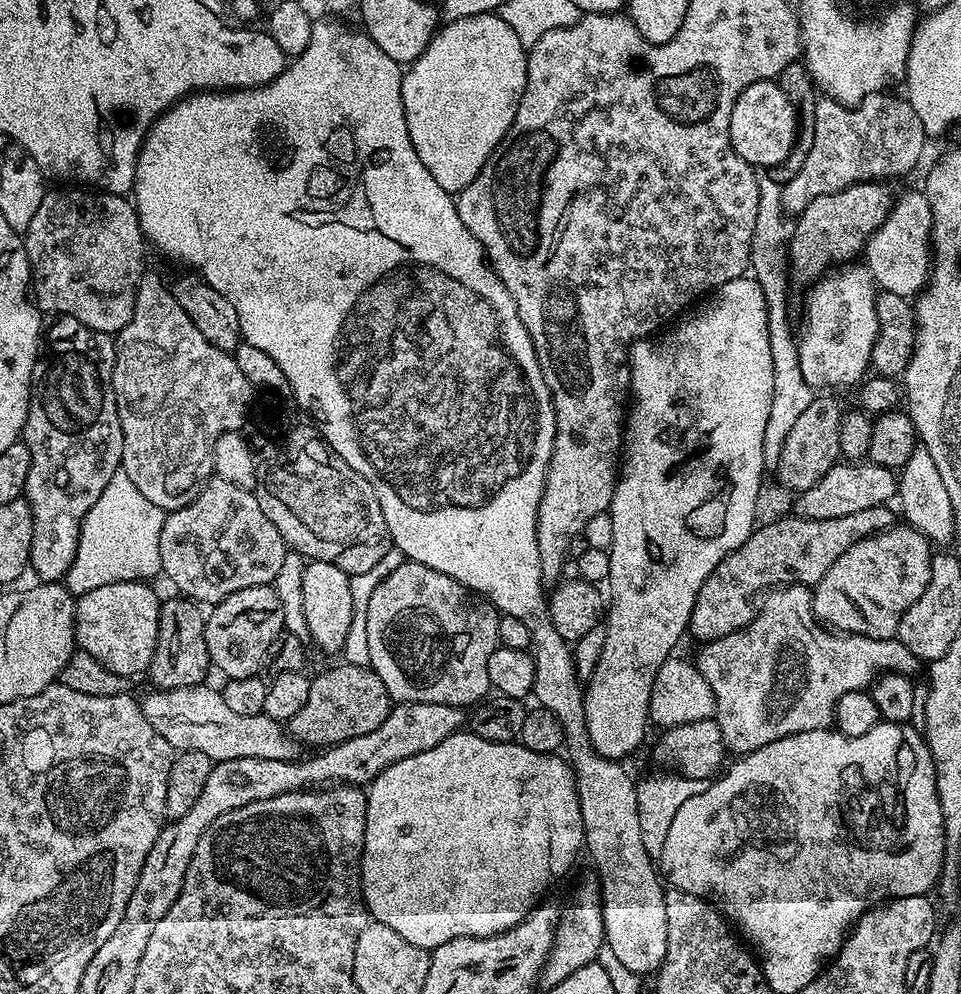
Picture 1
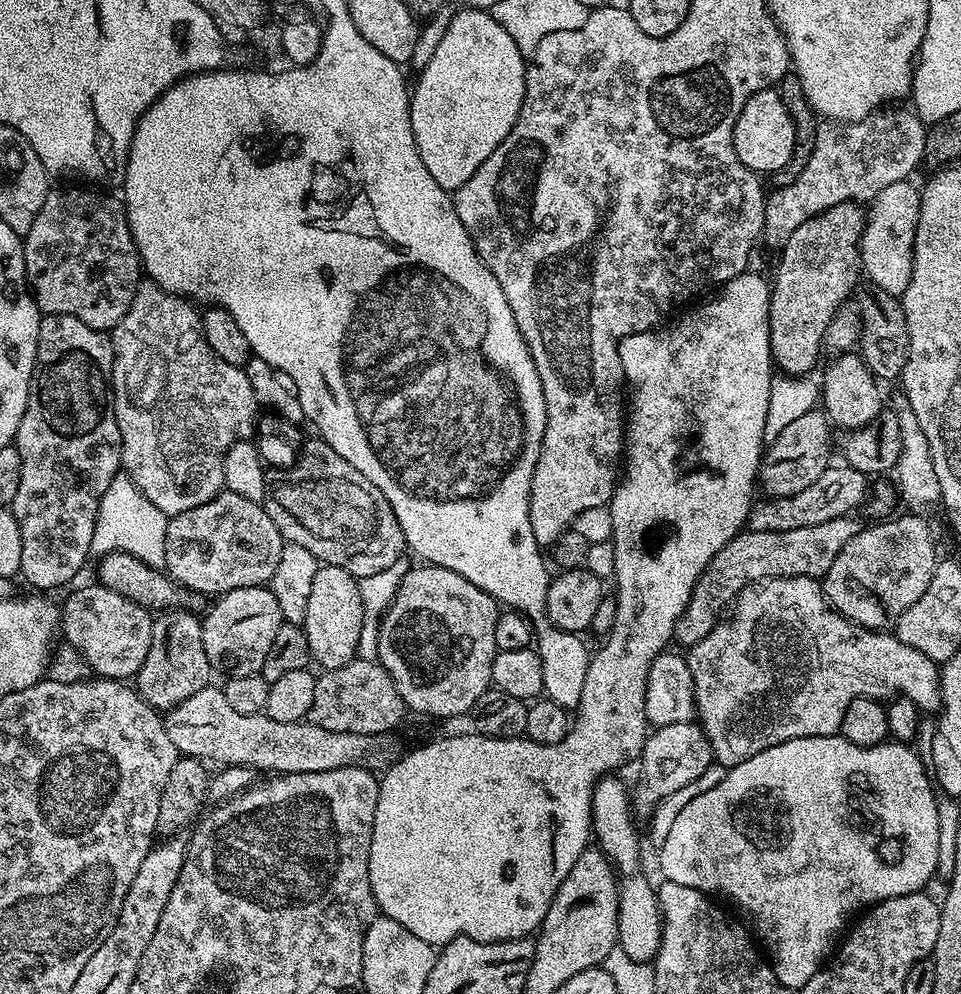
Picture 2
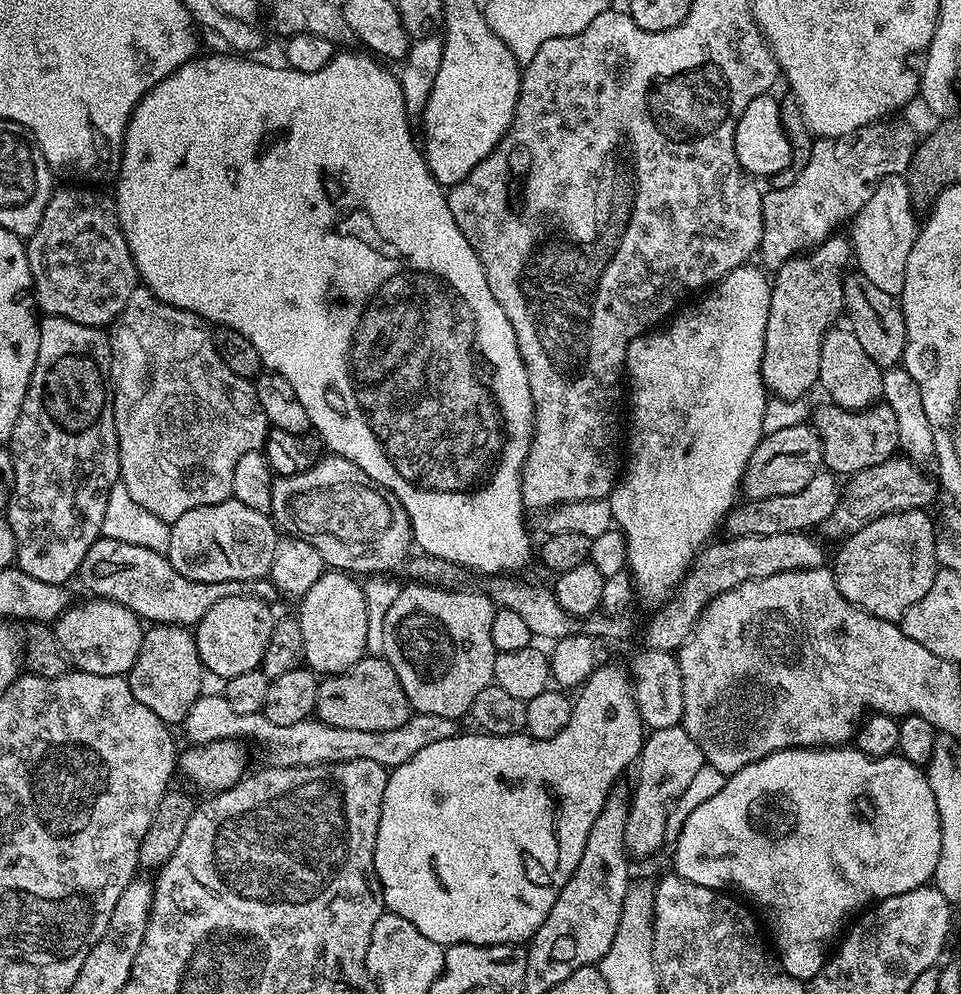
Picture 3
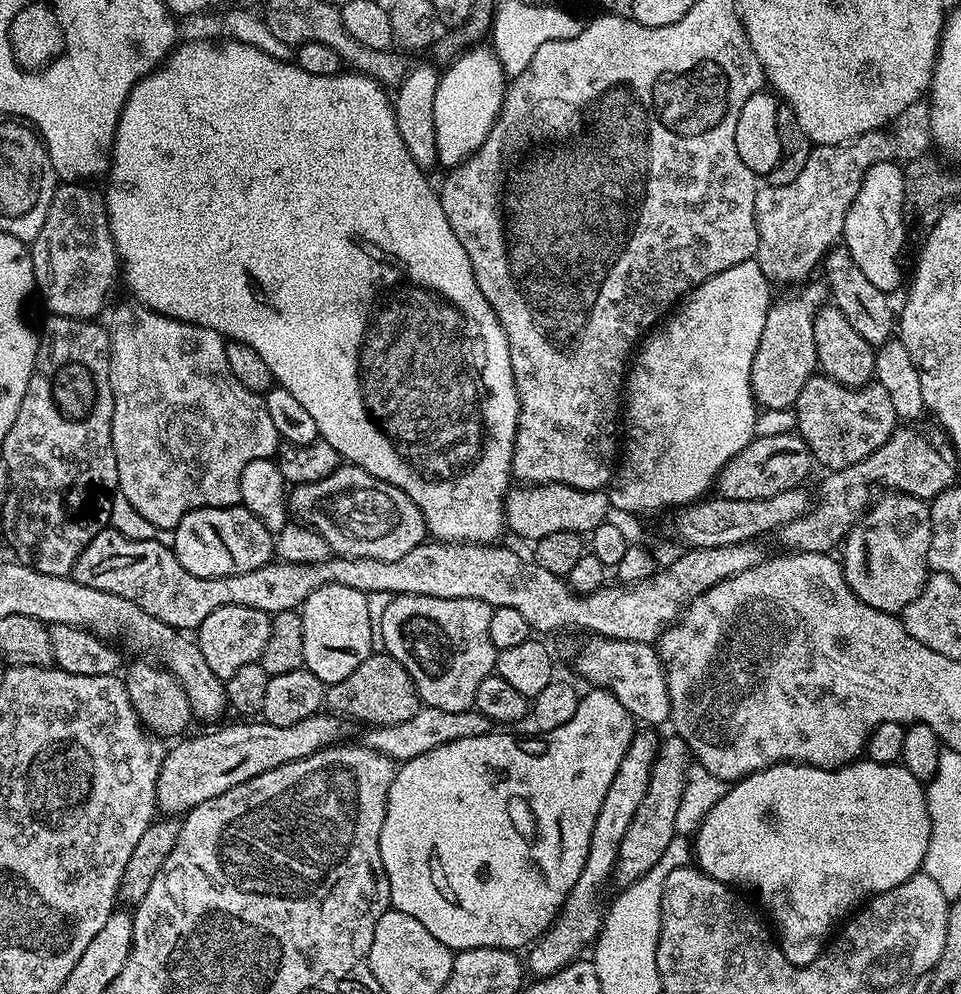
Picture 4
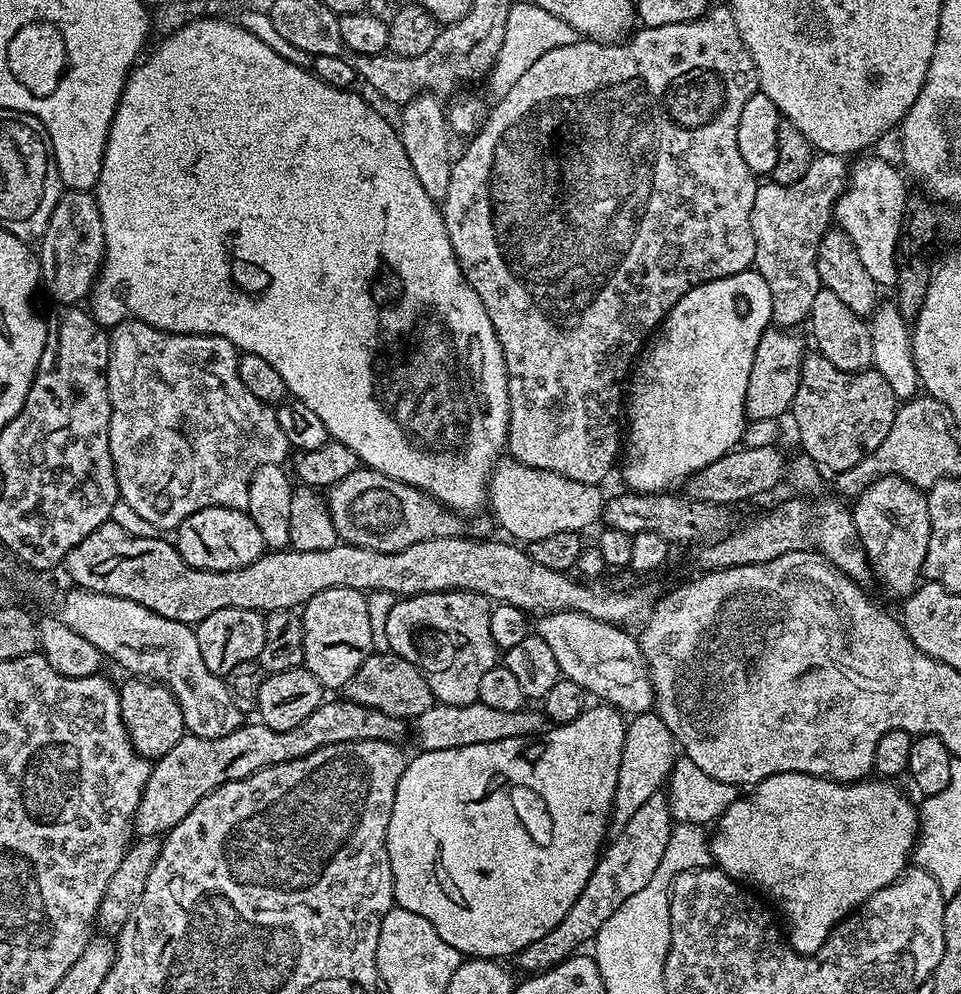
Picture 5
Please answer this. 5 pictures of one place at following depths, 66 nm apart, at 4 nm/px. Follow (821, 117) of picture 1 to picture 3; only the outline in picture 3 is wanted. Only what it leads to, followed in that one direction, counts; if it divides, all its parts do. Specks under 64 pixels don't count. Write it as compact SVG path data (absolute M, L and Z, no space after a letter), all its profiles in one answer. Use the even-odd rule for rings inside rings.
M877 122L860 128L851 136L826 136L817 139L812 146L810 162L790 186L772 188L763 193L762 202L762 238L758 249L759 259L768 270L781 268L787 260L792 260L822 243L826 237L837 231L839 220L847 221L855 218L870 200L870 194L887 176L898 176L907 173L910 158L916 152L918 135L908 124L888 124L892 122Z

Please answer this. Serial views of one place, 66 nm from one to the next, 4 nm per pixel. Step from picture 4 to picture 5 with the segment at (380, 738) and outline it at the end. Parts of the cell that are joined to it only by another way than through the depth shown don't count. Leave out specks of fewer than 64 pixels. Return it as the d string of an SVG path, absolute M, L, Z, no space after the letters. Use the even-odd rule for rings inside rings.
M433 703L430 710L426 710L414 720L414 736L419 746L425 752L434 750L450 750L458 746L478 746L486 742L498 742L502 738L535 737L543 733L546 728L546 717L543 711L536 712L532 706L525 706L518 710L493 710L491 706L482 703L453 704Z

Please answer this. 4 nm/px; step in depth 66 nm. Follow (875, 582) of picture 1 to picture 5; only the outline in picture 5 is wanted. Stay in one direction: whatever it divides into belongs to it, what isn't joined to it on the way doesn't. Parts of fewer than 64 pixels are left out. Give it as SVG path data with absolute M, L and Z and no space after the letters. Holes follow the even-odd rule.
M880 476L865 492L855 497L850 511L852 521L858 530L858 538L862 542L864 552L868 556L868 566L873 577L884 583L884 588L892 596L908 597L916 591L922 580L926 550L930 546L930 510L927 495L921 489L915 488L901 476Z

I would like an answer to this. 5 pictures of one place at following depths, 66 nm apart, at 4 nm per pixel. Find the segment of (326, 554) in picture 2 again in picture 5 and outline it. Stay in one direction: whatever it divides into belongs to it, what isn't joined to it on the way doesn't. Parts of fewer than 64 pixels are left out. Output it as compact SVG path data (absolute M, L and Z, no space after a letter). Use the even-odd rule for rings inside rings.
M363 466L328 488L326 503L337 537L345 544L370 550L397 552L406 550L406 546L414 546L414 542L426 542L439 536L459 536L465 531L460 521L463 519L429 492Z

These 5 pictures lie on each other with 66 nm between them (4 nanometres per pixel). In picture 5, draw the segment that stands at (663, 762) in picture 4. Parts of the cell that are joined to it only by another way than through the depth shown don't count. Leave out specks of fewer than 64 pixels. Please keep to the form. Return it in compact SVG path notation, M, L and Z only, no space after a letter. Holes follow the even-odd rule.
M663 791L656 792L654 798L649 798L631 816L630 822L615 833L616 837L611 837L610 843L600 853L600 861L594 866L594 875L586 882L586 890L582 890L570 914L566 914L566 918L562 918L562 922L558 922L558 926L546 934L546 938L516 953L514 963L524 974L544 972L577 955L587 940L588 943L595 941L606 918L610 918L610 914L614 914L614 910L618 910L618 906L622 906L630 894L638 894L638 890L642 890L642 886L654 878L654 870L658 870L658 862L662 862L662 854L666 854L666 842L670 842L674 827L674 808L669 797L667 800L664 795Z

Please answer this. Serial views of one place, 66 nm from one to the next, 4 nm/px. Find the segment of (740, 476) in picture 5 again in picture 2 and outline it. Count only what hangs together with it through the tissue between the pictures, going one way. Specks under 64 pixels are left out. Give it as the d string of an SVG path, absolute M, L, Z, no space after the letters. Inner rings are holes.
M813 410L802 414L795 422L790 422L778 438L765 447L760 457L760 471L758 473L759 487L764 487L769 497L789 496L798 494L798 490L806 490L806 486L822 478L824 471L830 467L828 460L834 456L833 425L823 411Z

